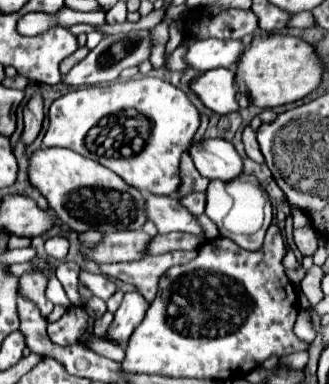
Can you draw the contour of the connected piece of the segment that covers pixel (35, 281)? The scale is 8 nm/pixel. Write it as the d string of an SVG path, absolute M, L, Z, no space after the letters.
M31 272L31 274L23 274L19 278L19 296L31 300L43 318L47 318L53 310L53 304L45 298L45 286L47 286L47 278L39 272Z

